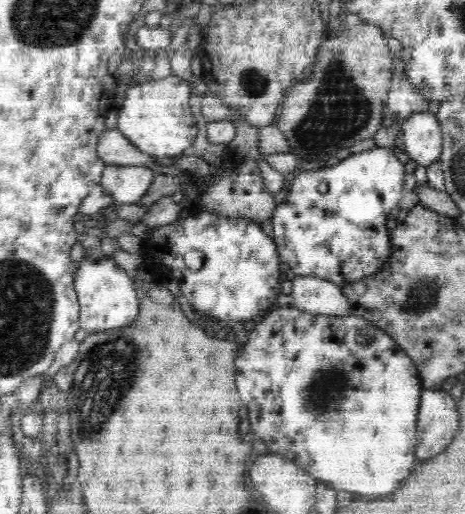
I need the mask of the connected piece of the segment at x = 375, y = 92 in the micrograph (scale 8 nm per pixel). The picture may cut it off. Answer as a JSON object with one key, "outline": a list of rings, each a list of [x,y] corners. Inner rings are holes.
{"outline":[[[361,22],[352,27],[343,27],[337,35],[327,35],[311,69],[288,89],[282,103],[277,126],[285,135],[292,153],[302,158],[295,173],[316,166],[315,158],[331,160],[333,164],[337,164],[341,162],[341,158],[349,158],[354,154],[351,152],[351,146],[361,140],[374,138],[375,132],[382,127],[383,108],[388,106],[392,60],[387,47],[387,36],[377,25]]]}

